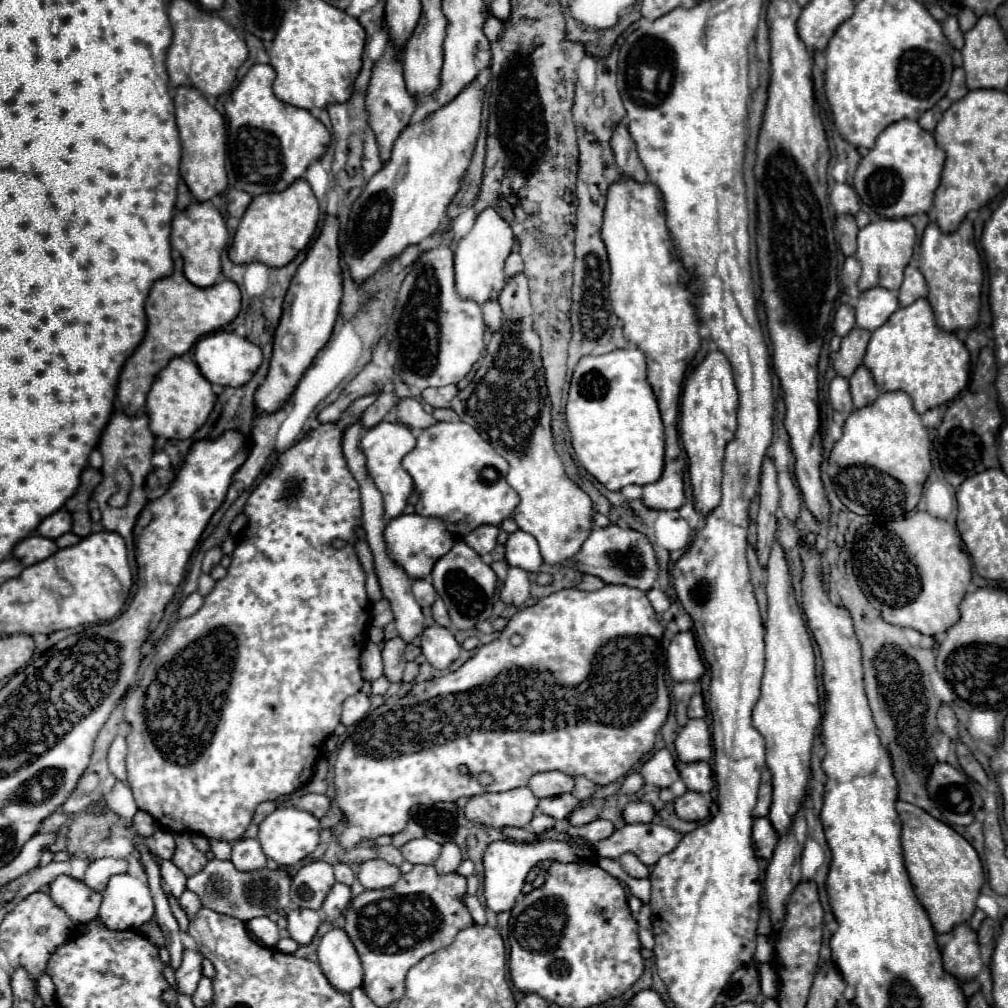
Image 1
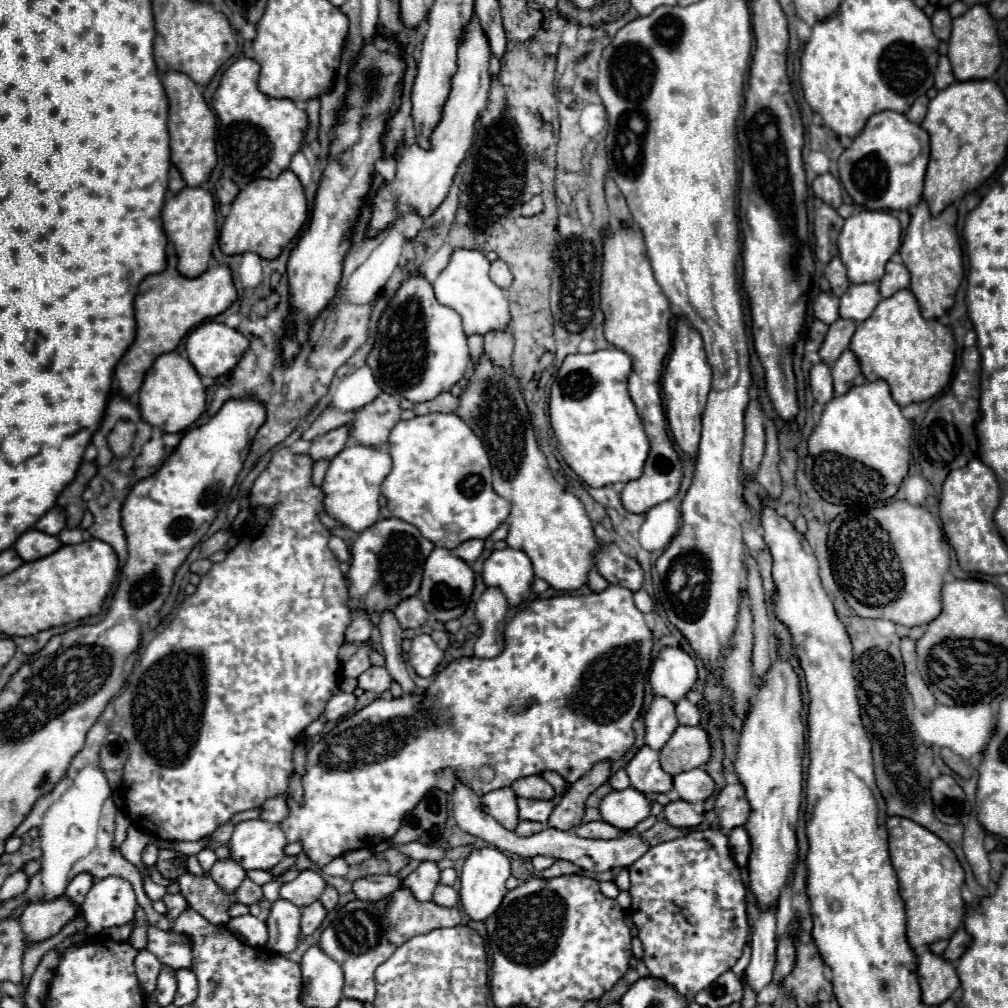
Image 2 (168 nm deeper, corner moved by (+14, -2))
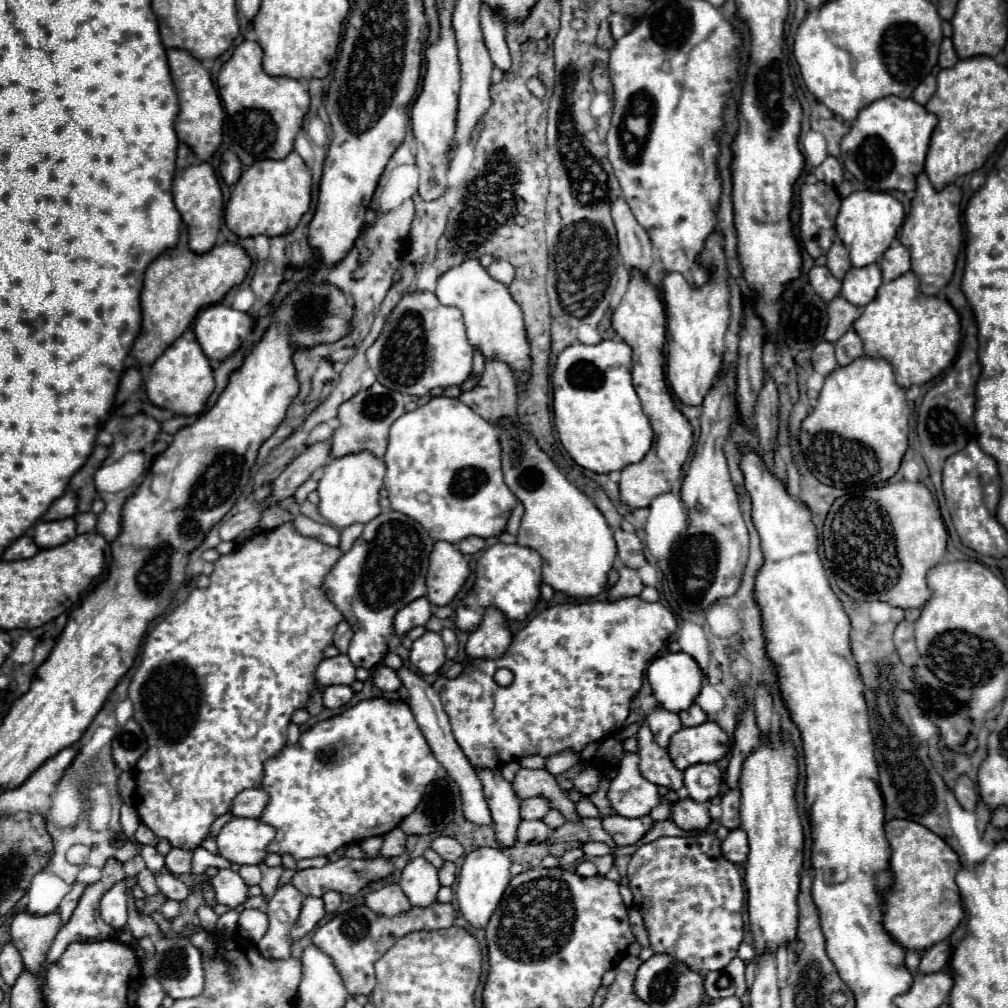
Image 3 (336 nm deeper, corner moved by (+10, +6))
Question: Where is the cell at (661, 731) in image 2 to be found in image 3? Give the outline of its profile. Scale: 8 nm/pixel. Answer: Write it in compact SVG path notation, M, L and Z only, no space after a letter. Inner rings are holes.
M654 707L652 713L646 717L646 723L656 739L658 745L662 747L668 747L670 743L670 737L680 731L682 723L680 723L680 717L676 713L670 713L670 711L664 711L662 707Z

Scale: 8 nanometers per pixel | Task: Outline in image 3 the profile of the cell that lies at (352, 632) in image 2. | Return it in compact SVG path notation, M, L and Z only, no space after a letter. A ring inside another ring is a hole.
M340 623L336 627L336 635L334 635L334 645L340 653L346 653L348 645L350 645L350 639L352 639L352 631L350 631L350 625L348 623Z

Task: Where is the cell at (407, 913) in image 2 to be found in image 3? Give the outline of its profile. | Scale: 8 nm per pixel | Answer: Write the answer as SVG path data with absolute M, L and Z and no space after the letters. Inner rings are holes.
M432 903L426 909L412 907L408 913L396 915L396 917L384 917L378 913L372 913L366 905L354 907L348 913L336 915L326 925L318 927L314 931L312 943L324 951L328 957L332 957L334 967L338 975L344 981L344 987L350 995L370 995L376 987L376 973L374 963L404 935L412 931L436 931L452 927L454 923L454 909L450 903Z

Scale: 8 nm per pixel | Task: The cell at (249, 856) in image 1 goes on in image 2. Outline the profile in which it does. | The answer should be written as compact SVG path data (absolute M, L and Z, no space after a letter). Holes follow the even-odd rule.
M228 857L228 859L220 859L220 861L214 863L214 867L212 867L212 871L210 871L210 877L212 877L226 893L230 893L230 891L234 891L234 889L246 879L246 871L244 871L232 857Z

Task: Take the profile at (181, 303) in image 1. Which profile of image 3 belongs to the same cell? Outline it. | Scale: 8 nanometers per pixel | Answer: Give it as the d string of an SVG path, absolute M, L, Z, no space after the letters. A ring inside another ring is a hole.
M182 231L180 243L156 257L146 269L142 289L142 331L132 347L132 357L138 361L138 365L154 363L164 353L164 349L190 327L202 307L218 303L232 287L244 281L250 265L252 257L246 253L246 249L228 241L214 245L202 255L190 251L186 233Z

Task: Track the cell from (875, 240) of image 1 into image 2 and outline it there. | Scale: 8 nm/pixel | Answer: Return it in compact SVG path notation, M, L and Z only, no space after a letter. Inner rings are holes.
M860 211L846 219L838 237L840 259L848 269L850 283L876 283L884 277L884 267L900 247L900 221L886 211Z

